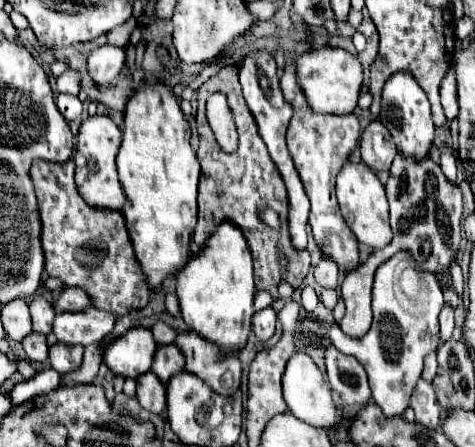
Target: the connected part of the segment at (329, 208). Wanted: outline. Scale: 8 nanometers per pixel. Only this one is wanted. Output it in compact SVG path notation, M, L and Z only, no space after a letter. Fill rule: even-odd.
M284 73L280 79L280 87L284 93L284 99L292 105L294 115L290 119L288 125L288 133L286 133L286 141L288 141L288 151L294 159L294 165L300 173L304 191L312 203L310 209L310 227L314 233L316 243L322 247L322 253L332 257L340 269L348 271L354 269L360 259L358 259L358 241L356 237L352 237L352 231L346 227L344 217L340 215L338 209L338 201L336 201L336 175L342 169L342 165L346 163L348 155L352 153L352 149L356 147L356 141L360 137L360 125L358 125L358 117L354 113L346 113L346 115L330 115L330 113L314 113L308 103L304 93L300 91L300 87L296 85L296 79L292 73Z

